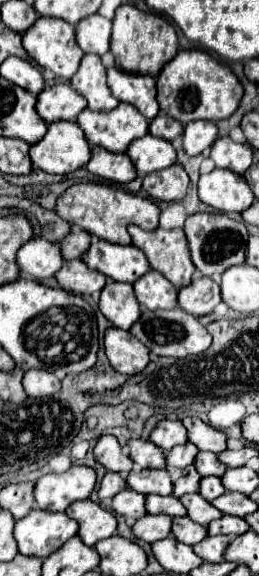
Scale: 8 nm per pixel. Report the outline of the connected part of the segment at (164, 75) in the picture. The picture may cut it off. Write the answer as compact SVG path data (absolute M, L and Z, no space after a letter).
M181 49L157 77L157 101L161 113L187 125L189 121L221 121L235 113L243 97L243 85L235 73L203 49Z

